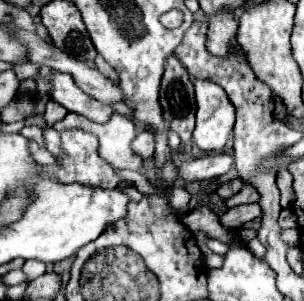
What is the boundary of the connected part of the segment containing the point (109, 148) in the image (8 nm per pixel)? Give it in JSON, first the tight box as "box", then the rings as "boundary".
{"box":[54,113,142,171],"boundary":[[[68,113],[60,123],[54,125],[58,131],[68,131],[72,127],[80,127],[82,131],[88,131],[90,135],[98,137],[98,153],[104,161],[108,161],[116,169],[132,169],[138,171],[142,165],[140,155],[136,155],[130,147],[134,139],[134,121],[126,115],[112,113],[112,119],[108,123],[98,125],[92,123],[76,113]]]}

